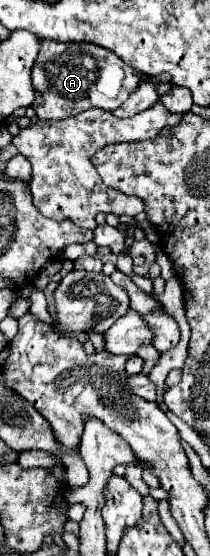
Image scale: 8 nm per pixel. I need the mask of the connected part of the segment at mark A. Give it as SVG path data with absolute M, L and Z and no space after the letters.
M41 41L39 55L31 69L31 83L35 89L33 107L39 119L59 121L91 107L105 111L117 109L141 83L143 75L119 61L115 53L91 43L59 43Z

